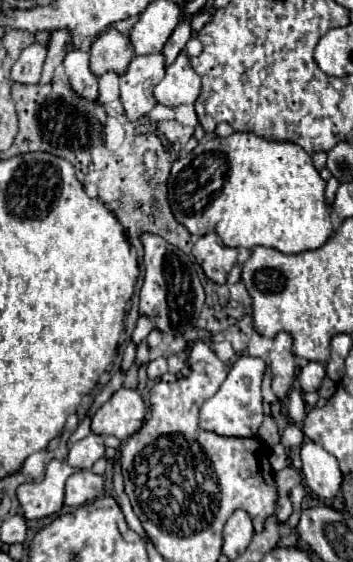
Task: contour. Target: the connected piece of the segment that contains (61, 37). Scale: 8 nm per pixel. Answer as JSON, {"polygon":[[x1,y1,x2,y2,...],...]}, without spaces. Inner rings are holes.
{"polygon":[[66,30,52,32,52,40,48,44,48,54,46,54,46,62,44,62,40,84,48,84,52,80,56,66,60,66,62,60,64,60,64,56,66,56,68,42,70,42,70,36,68,36]]}

